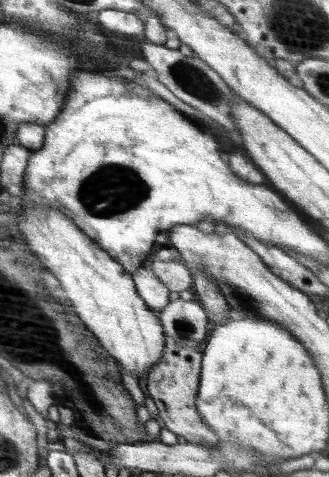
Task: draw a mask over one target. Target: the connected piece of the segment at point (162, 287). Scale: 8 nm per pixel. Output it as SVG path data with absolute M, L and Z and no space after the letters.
M150 263L139 268L135 274L135 280L138 292L151 308L162 311L170 305L172 290L158 277L154 269L150 267Z

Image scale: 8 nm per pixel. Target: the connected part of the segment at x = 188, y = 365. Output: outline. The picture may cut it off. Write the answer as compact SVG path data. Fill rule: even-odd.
M167 335L166 351L160 363L154 366L148 379L150 396L154 399L168 429L176 432L193 444L217 448L222 444L220 433L210 427L198 409L198 400L203 380L204 351L202 346L184 346Z

